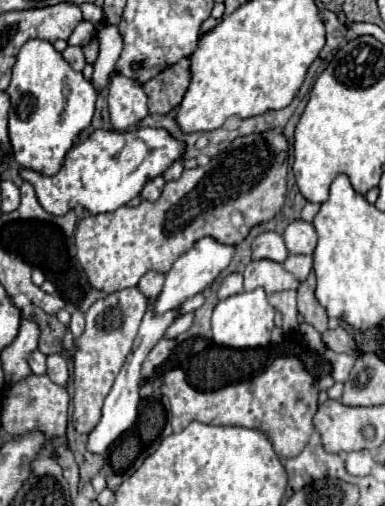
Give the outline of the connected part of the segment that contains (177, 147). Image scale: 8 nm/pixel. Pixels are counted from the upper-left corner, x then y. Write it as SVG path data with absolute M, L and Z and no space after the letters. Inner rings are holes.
M97 129L83 143L67 151L63 167L55 175L21 169L21 177L35 187L41 207L51 215L65 215L77 205L81 205L89 213L109 213L137 197L147 179L161 175L173 161L179 161L181 155L183 143L173 139L165 129Z

